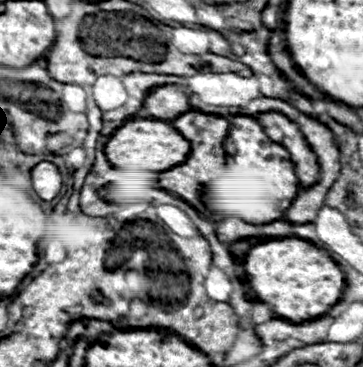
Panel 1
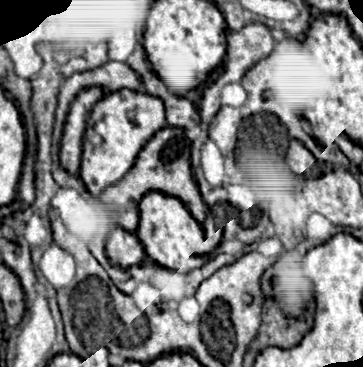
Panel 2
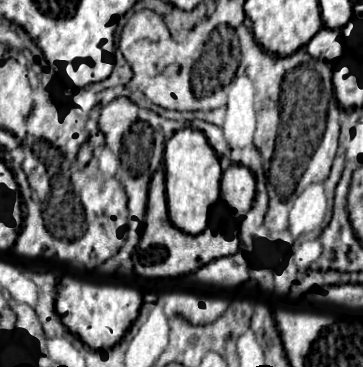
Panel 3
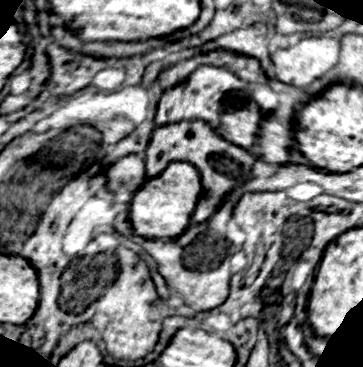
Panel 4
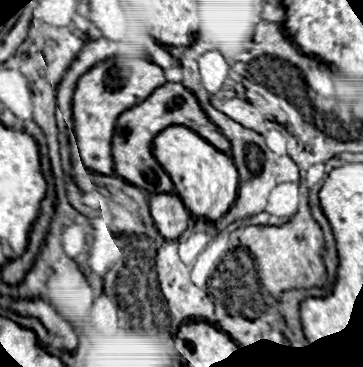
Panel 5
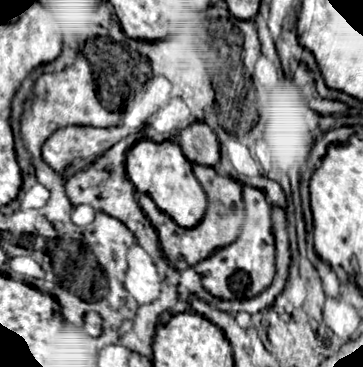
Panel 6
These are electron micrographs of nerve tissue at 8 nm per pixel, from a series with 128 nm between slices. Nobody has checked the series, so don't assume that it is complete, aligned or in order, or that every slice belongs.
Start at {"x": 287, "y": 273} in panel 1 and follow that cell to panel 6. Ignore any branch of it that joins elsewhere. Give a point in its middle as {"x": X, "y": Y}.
{"x": 193, "y": 356}

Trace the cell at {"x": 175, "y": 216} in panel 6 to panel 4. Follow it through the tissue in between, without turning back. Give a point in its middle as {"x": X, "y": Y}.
{"x": 160, "y": 205}

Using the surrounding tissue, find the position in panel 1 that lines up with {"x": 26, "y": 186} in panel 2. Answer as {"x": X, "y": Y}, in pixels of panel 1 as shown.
{"x": 282, "y": 71}

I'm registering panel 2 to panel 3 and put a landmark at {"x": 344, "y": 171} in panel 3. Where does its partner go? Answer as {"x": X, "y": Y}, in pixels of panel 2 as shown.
{"x": 43, "y": 303}

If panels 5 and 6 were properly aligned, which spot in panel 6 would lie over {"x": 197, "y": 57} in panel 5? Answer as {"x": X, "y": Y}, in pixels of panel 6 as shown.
{"x": 159, "y": 297}

